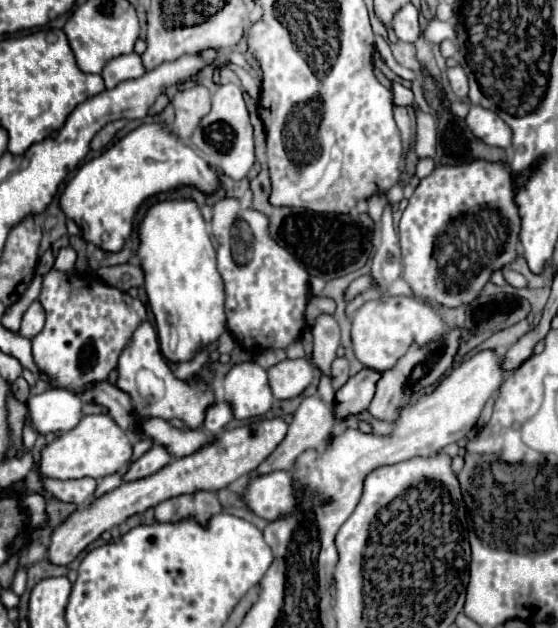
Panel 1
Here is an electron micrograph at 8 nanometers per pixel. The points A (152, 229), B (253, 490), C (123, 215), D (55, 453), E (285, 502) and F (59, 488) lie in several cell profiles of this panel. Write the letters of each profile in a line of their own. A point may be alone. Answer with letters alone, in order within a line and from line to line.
A
B E
C
D
F

